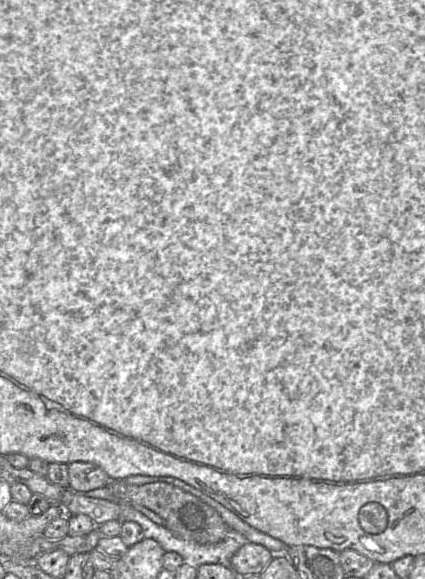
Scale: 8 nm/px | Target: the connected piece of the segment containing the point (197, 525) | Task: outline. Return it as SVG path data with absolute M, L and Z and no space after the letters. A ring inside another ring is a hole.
M111 480L107 488L114 498L125 503L143 505L160 515L165 520L165 527L177 537L198 544L215 544L227 534L229 527L220 514L201 498L167 482L129 484L125 480Z

